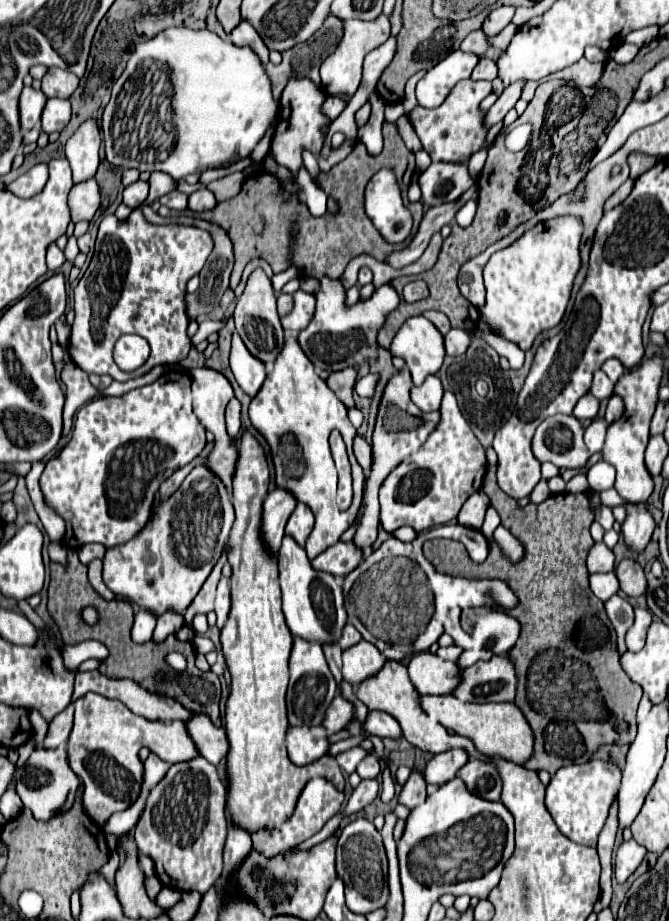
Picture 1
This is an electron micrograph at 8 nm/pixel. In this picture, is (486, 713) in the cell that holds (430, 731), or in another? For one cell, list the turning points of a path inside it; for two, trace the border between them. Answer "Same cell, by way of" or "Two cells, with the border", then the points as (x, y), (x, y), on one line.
Two cells, with the border (423, 695), (421, 705), (426, 714), (431, 719), (442, 724), (447, 730)

